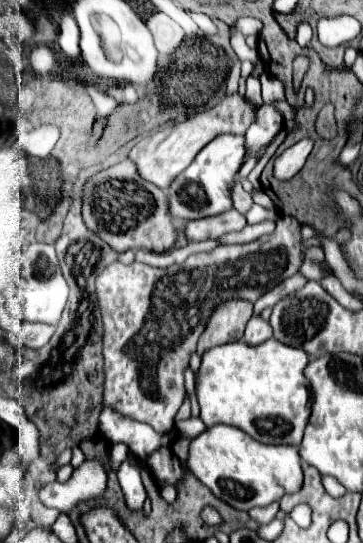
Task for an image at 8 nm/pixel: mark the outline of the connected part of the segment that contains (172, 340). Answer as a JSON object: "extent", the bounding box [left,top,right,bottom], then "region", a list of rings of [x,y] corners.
{"extent":[97,216,303,434],"region":[[[279,216],[277,218],[277,228],[273,234],[269,236],[263,236],[255,242],[249,242],[249,244],[239,244],[239,246],[219,246],[215,248],[213,252],[207,252],[207,254],[193,254],[189,256],[183,264],[175,264],[175,266],[169,266],[169,268],[153,268],[149,264],[141,264],[141,262],[133,262],[133,264],[121,264],[121,262],[113,262],[111,266],[107,266],[101,274],[99,274],[99,280],[97,280],[97,298],[99,298],[99,308],[101,308],[101,314],[103,314],[103,324],[105,324],[105,334],[103,334],[103,358],[105,358],[105,406],[111,406],[115,408],[117,412],[133,418],[133,420],[139,420],[139,422],[145,422],[149,426],[153,426],[159,434],[165,434],[169,428],[173,428],[175,424],[175,414],[179,410],[179,406],[183,404],[185,400],[185,370],[189,368],[189,358],[191,354],[197,350],[197,340],[201,338],[201,334],[205,332],[207,328],[207,322],[211,318],[211,314],[215,312],[215,308],[225,302],[225,300],[247,300],[247,302],[257,302],[265,292],[269,292],[271,288],[275,288],[279,282],[283,282],[285,278],[297,274],[299,266],[301,266],[301,256],[303,252],[299,250],[299,222],[291,216]]]}

